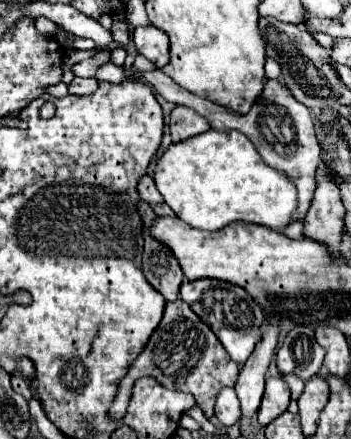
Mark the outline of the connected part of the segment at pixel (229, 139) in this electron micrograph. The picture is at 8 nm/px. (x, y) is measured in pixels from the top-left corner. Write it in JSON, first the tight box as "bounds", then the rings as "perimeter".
{"bounds":[153,129,297,231],"perimeter":[[[211,129],[199,137],[173,143],[157,161],[153,179],[175,215],[203,231],[219,231],[235,221],[281,231],[293,223],[297,209],[297,189],[293,181],[263,163],[253,143],[239,131]]]}

